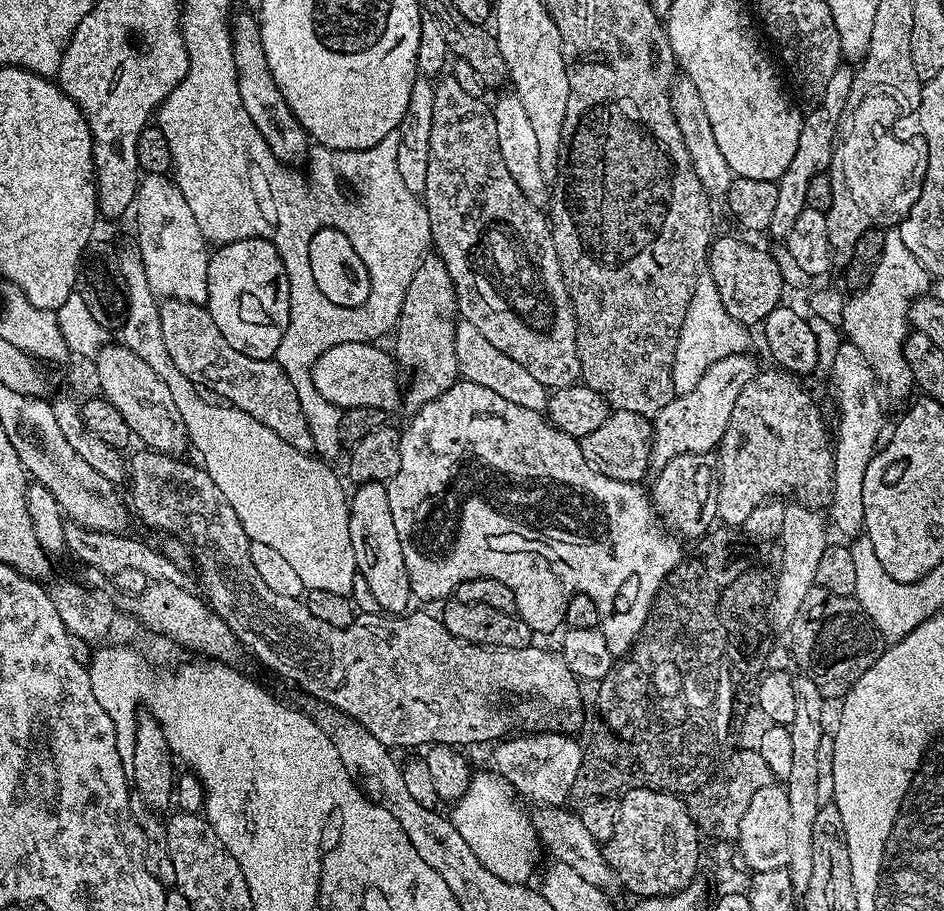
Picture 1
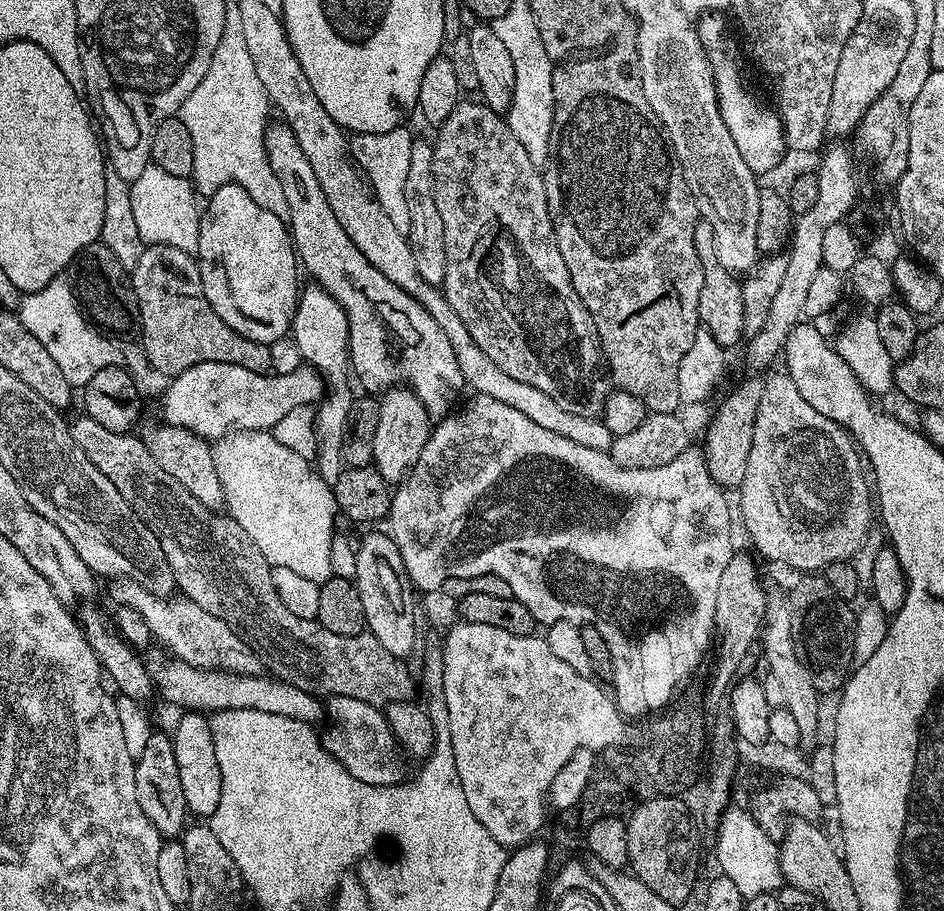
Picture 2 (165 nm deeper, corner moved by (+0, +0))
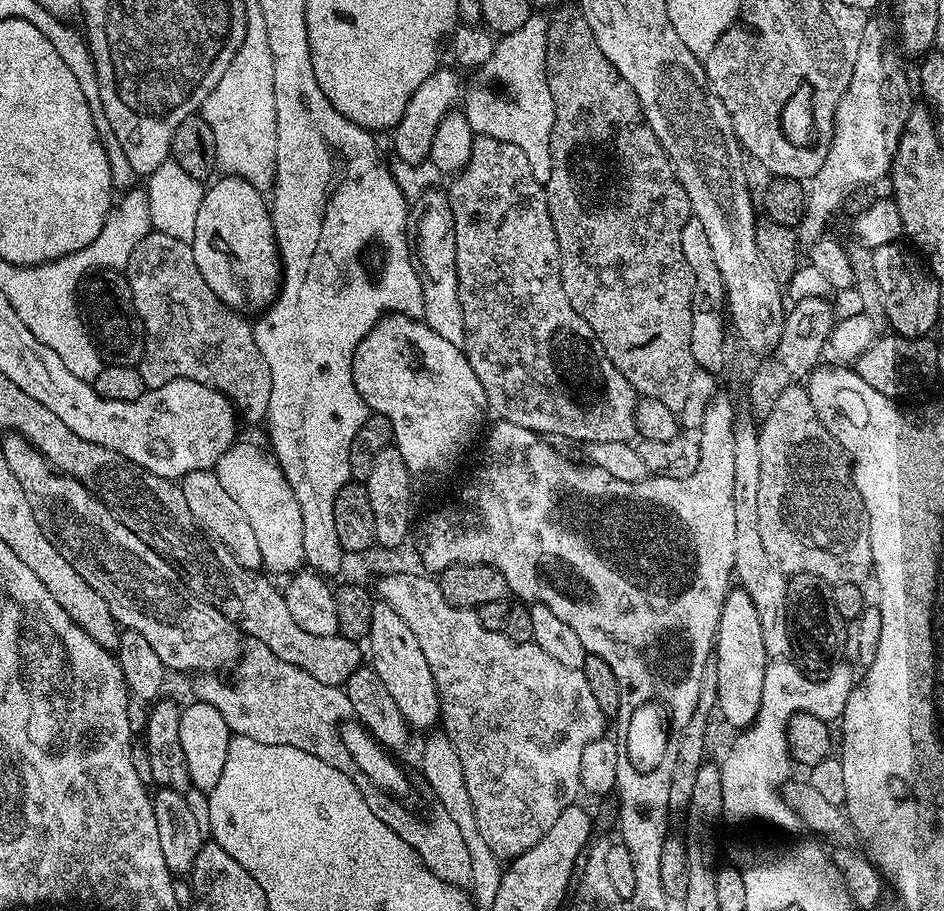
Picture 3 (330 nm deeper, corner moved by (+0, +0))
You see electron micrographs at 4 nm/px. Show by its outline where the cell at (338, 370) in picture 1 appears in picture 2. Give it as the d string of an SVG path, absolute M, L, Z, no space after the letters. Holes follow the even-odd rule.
M198 362L171 377L172 385L164 392L163 423L185 428L212 442L237 428L270 430L275 424L282 422L282 418L286 418L290 410L298 410L298 406L303 404L315 405L325 395L325 378L311 366L299 367L292 368L289 372L277 371L275 374L269 374L246 370L246 366L234 366L230 362Z

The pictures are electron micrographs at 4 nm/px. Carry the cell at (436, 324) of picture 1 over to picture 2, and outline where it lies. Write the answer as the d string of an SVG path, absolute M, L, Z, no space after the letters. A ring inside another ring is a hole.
M397 386L388 389L379 397L378 426L374 429L374 454L372 464L382 474L382 478L390 486L395 486L410 474L414 462L418 462L418 454L422 454L422 446L426 446L428 435L434 427L426 406L406 387Z

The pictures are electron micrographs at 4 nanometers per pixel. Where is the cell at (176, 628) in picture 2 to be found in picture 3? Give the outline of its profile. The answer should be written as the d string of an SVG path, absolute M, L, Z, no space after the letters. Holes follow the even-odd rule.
M253 639L247 641L235 668L236 685L219 680L216 674L197 675L192 684L192 696L197 701L214 706L222 714L232 736L254 738L254 742L266 742L266 746L294 746L294 750L306 750L306 754L314 754L314 758L322 758L322 762L334 766L334 770L342 770L342 774L356 783L362 798L366 798L366 806L370 806L370 810L374 810L374 814L378 814L378 818L382 818L382 822L386 822L386 826L390 826L396 834L405 838L432 836L425 844L417 843L415 849L424 865L437 878L462 889L472 884L472 855L462 830L443 803L436 802L428 816L428 824L423 824L418 817L408 816L397 797L375 788L358 768L354 758L350 758L340 727L351 721L354 715L350 698L343 687L335 688L326 686L326 682L318 682L318 678L306 674L306 670L298 670L298 666L282 662L270 646L262 646Z

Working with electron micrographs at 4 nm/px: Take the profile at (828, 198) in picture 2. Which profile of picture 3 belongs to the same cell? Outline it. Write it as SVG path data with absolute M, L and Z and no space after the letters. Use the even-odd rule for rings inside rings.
M869 15L866 30L862 30L862 46L858 46L854 74L850 74L850 86L846 94L842 94L834 114L834 134L826 162L822 162L822 170L806 184L804 216L798 225L798 240L804 246L811 246L827 233L824 231L832 215L843 209L844 196L850 194L850 190L875 185L875 180L883 176L885 179L891 173L906 118L914 107L914 88L908 85L908 76L900 65L901 53L894 43L893 21L876 15Z

